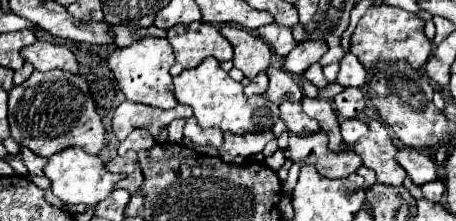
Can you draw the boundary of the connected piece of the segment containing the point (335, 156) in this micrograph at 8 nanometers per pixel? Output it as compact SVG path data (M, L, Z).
M324 131L304 137L290 135L288 149L292 161L310 163L318 169L320 175L328 179L348 177L350 173L358 171L358 167L362 167L362 159L354 149L348 147L342 151L332 151L328 147L328 135Z

